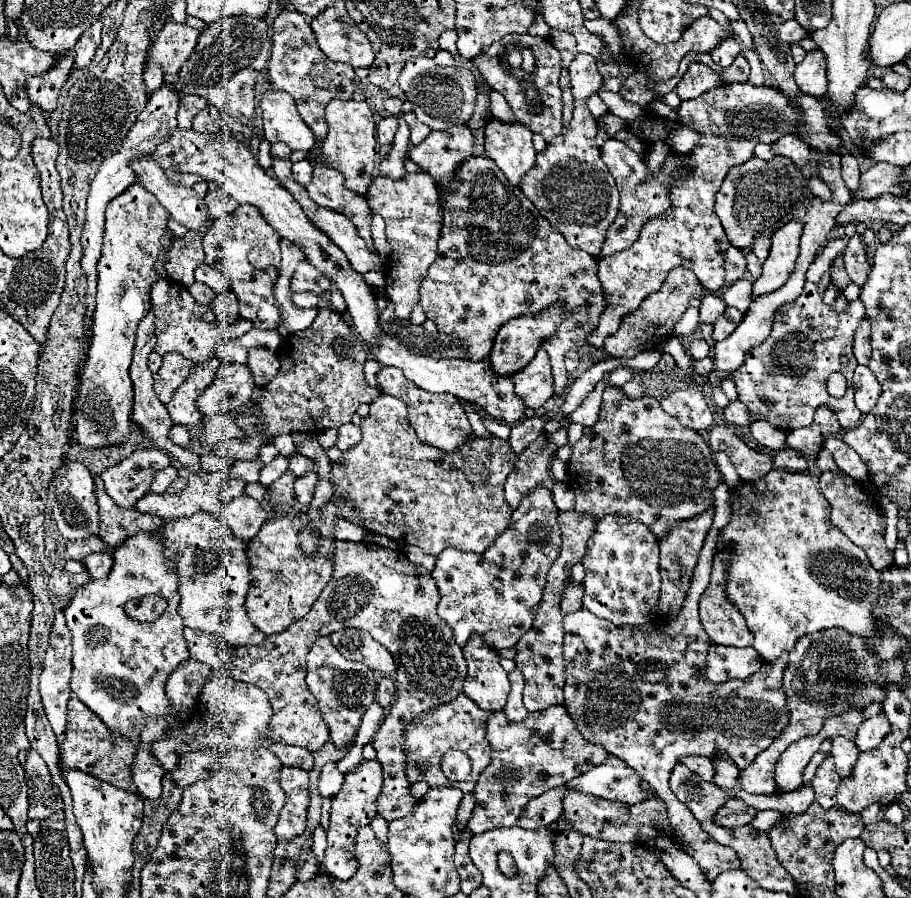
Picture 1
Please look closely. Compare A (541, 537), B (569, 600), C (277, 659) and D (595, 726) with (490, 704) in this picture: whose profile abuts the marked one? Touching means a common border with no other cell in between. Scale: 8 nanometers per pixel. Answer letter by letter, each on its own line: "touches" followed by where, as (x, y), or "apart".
A: touches (483, 641)
B: apart
C: touches (466, 668)
D: apart

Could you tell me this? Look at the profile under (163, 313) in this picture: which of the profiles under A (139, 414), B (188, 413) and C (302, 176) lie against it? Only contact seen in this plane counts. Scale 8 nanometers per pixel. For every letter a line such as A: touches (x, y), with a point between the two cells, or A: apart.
A: touches (154, 327)
B: touches (206, 360)
C: apart

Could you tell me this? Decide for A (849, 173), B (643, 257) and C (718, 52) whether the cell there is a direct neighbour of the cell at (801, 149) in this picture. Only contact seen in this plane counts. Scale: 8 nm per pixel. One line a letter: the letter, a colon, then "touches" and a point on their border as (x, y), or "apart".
A: apart
B: touches (795, 134)
C: apart

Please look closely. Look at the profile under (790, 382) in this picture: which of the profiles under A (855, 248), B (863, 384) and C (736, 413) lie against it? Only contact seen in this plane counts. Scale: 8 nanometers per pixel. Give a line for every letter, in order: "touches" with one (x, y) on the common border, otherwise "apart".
A: touches (846, 246)
B: touches (853, 390)
C: touches (747, 408)

